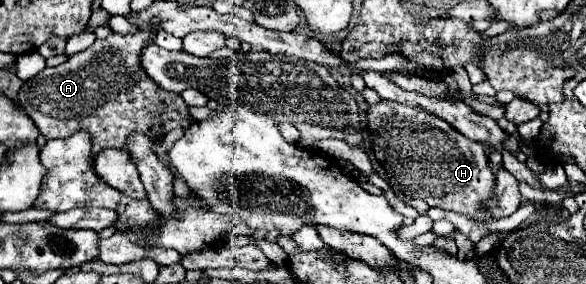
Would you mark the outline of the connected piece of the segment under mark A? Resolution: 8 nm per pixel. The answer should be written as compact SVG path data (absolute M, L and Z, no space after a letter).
M138 30L130 36L110 34L104 40L96 40L90 48L74 54L66 64L44 68L24 82L18 94L20 106L46 138L66 138L74 130L88 130L92 134L94 156L104 148L124 150L126 136L132 130L158 140L172 128L188 128L192 118L188 116L188 106L182 96L160 88L140 68L138 54L150 44L154 34L156 30Z

